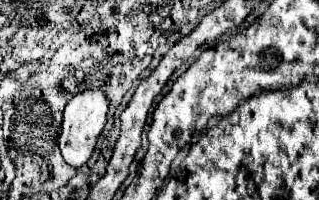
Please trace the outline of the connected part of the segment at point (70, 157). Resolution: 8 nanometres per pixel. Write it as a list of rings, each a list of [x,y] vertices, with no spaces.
[[[98,89],[82,91],[68,101],[68,105],[64,109],[64,121],[62,121],[62,131],[60,131],[60,137],[58,137],[58,145],[60,145],[64,161],[70,167],[82,167],[90,159],[92,149],[96,145],[96,139],[104,129],[106,113],[108,113],[108,99]]]

